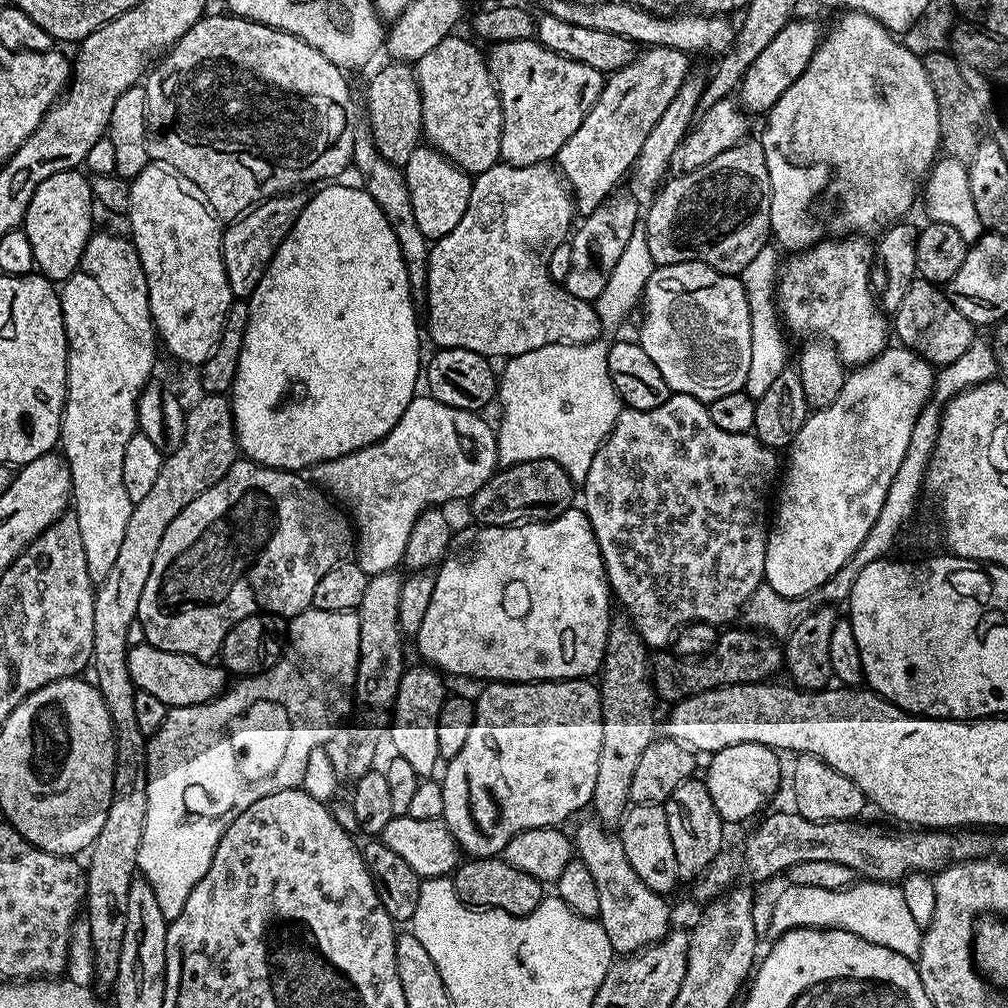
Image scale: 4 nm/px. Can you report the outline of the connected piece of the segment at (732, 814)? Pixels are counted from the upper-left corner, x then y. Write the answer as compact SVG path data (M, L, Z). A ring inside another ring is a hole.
M754 742L726 746L726 750L711 753L706 783L721 820L748 820L751 816L759 817L765 811L763 808L775 798L780 788L779 758L777 749Z

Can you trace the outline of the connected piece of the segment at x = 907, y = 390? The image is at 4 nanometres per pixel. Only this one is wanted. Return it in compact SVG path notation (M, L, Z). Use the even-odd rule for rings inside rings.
M903 346L892 347L885 347L884 351L879 352L868 364L853 367L845 375L844 385L842 391L838 394L838 398L834 398L834 402L830 402L830 406L817 408L808 415L802 430L798 430L794 442L787 449L788 460L786 456L786 463L782 468L782 479L778 484L778 495L774 500L774 515L771 517L768 529L766 566L764 567L766 583L778 594L793 598L804 598L815 593L816 589L820 588L826 581L834 578L834 574L838 574L838 570L842 570L842 566L846 566L846 562L850 562L854 550L858 550L858 546L862 546L862 542L866 542L866 534L870 534L870 526L874 526L874 522L878 520L878 514L882 512L882 502L886 502L890 482L894 480L898 466L902 464L902 458L906 456L906 446L910 444L910 430L914 430L914 422L918 418L918 414L931 398L932 384L936 381L936 372L933 365L922 359L917 352L912 352L909 348Z

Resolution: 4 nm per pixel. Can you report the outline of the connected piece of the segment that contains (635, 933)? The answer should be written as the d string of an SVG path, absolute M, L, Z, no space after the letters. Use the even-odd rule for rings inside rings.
M595 818L582 821L576 828L576 836L574 832L574 852L583 860L598 886L598 919L602 930L606 930L606 938L610 938L613 953L631 954L668 935L673 927L672 912L664 901L667 899L650 890L650 886L634 874L634 866L630 866L630 858L626 858L626 850L622 850L619 835L612 833L611 836L608 832L611 831Z

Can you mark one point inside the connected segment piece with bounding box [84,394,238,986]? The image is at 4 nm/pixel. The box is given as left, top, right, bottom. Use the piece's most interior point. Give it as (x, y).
(208, 448)

